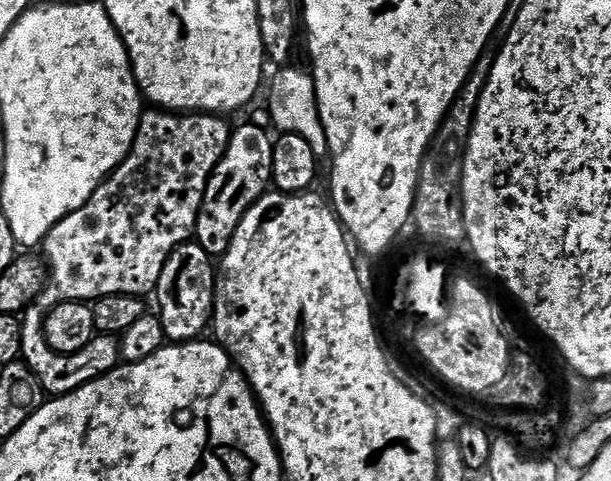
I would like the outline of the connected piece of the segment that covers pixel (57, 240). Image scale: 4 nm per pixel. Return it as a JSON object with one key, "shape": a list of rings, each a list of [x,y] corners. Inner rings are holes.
{"shape":[[[150,109],[142,116],[142,123],[134,138],[126,160],[108,176],[92,193],[92,197],[76,213],[68,213],[59,221],[42,244],[49,271],[45,290],[36,305],[22,313],[21,358],[23,363],[40,381],[47,396],[67,395],[80,389],[88,381],[99,379],[113,367],[119,366],[119,340],[112,335],[95,334],[93,341],[71,355],[57,355],[48,345],[45,330],[45,311],[61,303],[91,302],[109,295],[133,295],[146,297],[155,290],[165,262],[177,246],[191,242],[198,214],[204,201],[204,193],[212,173],[230,144],[231,124],[225,123],[218,113],[171,113]]]}

